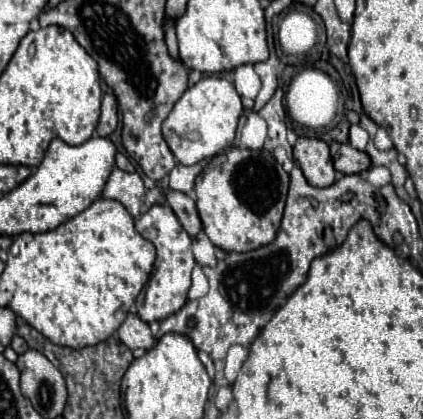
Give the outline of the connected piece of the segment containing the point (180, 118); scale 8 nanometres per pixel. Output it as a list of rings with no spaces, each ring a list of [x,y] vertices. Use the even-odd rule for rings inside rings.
[[[202,77],[194,87],[186,89],[174,109],[162,123],[164,139],[182,165],[196,165],[202,159],[214,157],[234,141],[236,125],[244,111],[234,85],[222,77]]]

